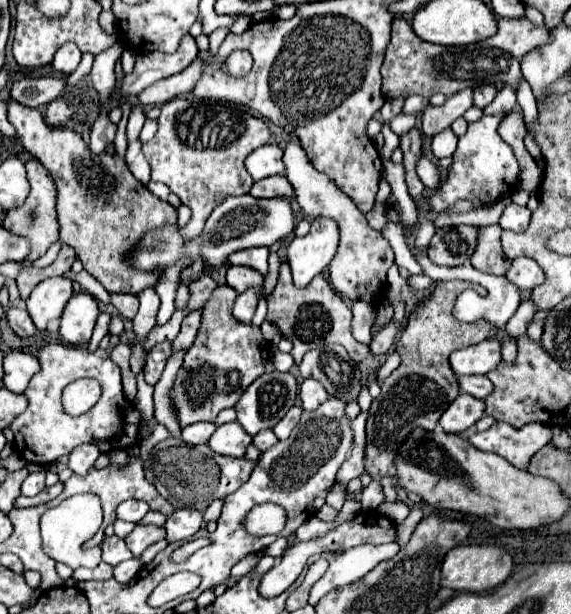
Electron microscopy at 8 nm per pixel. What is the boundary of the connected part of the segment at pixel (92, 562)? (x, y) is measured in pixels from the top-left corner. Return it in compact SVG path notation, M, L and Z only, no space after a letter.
M83 493L83 495L73 495L65 499L63 503L49 509L41 517L43 551L54 560L69 565L73 571L79 567L97 567L101 563L101 547L83 549L82 546L99 531L101 521L103 521L103 511L97 495Z

